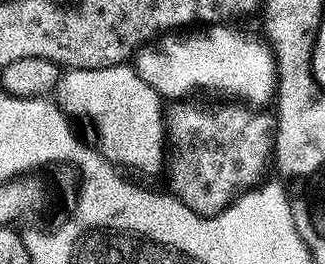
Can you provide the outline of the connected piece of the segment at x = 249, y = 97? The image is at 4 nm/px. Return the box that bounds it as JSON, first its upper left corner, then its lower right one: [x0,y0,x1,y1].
[135,24,276,107]

